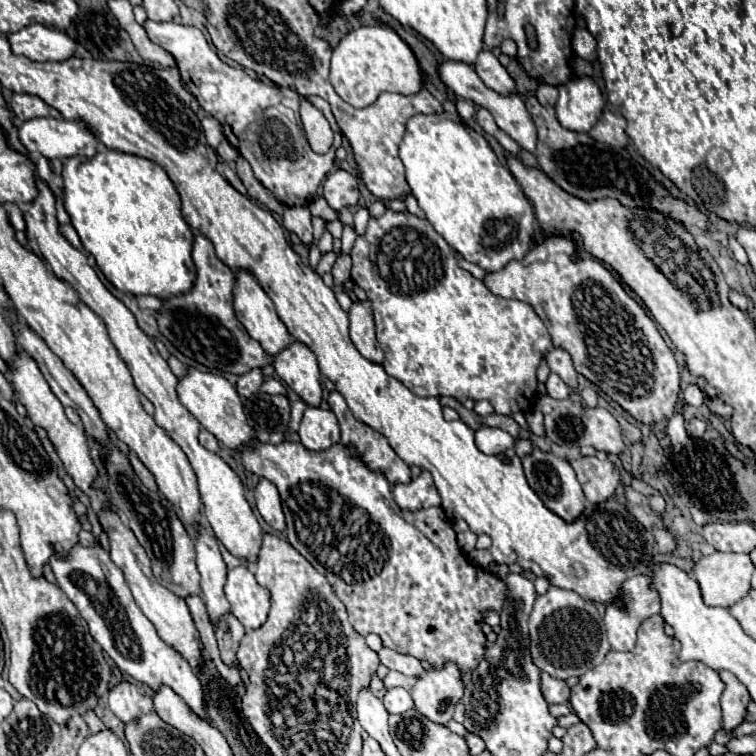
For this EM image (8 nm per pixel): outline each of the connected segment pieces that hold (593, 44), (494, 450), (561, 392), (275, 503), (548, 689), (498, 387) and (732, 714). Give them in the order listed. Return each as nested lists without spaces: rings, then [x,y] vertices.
[[[581,27],[575,29],[575,33],[573,33],[573,49],[585,61],[595,61],[597,59],[597,41],[587,29],[581,29]]]
[[[483,425],[481,429],[475,431],[475,445],[485,455],[497,455],[497,453],[503,453],[503,451],[511,449],[515,445],[515,441],[503,429]]]
[[[555,373],[549,375],[545,387],[547,387],[547,395],[553,397],[553,399],[565,399],[567,395],[571,395],[571,389],[569,389],[569,387],[559,379],[559,375],[555,375]]]
[[[259,479],[253,495],[255,495],[257,511],[261,513],[265,523],[277,533],[285,531],[285,515],[281,509],[281,499],[279,499],[277,487],[267,479]]]
[[[545,671],[541,673],[541,691],[543,691],[547,703],[569,703],[569,697],[571,697],[571,689],[569,689],[567,681],[555,679]]]
[[[387,209],[381,217],[371,217],[369,219],[369,225],[365,229],[363,235],[357,237],[353,249],[351,249],[351,257],[353,257],[353,269],[351,269],[351,279],[355,281],[355,285],[359,285],[371,305],[373,305],[373,315],[375,315],[375,331],[377,331],[377,341],[381,343],[381,349],[385,353],[385,361],[383,361],[383,369],[395,377],[397,381],[401,381],[411,393],[415,393],[417,397],[443,397],[443,395],[449,395],[449,397],[455,397],[457,401],[465,401],[465,399],[473,399],[473,401],[491,401],[491,405],[495,407],[495,413],[499,415],[513,415],[517,411],[521,413],[527,413],[533,403],[535,403],[535,389],[537,389],[537,377],[535,377],[535,371],[541,363],[541,357],[545,351],[551,349],[551,335],[549,331],[543,327],[543,321],[539,319],[539,315],[533,311],[533,307],[529,303],[523,303],[523,301],[517,301],[517,299],[503,299],[503,297],[497,297],[493,295],[483,281],[475,279],[469,271],[461,269],[457,259],[455,259],[455,253],[453,249],[447,245],[447,241],[431,227],[431,223],[427,223],[427,219],[421,219],[421,217],[415,217],[411,215],[409,211],[401,211],[401,213],[395,213],[391,209]]]
[[[721,671],[719,677],[727,685],[725,691],[723,691],[723,697],[721,697],[723,729],[727,733],[731,733],[737,725],[741,725],[745,721],[747,705],[749,705],[751,699],[747,695],[747,689],[743,687],[743,683],[739,683],[739,679],[735,675],[731,675],[729,671]]]

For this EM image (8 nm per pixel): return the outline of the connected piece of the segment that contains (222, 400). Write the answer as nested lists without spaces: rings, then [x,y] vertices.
[[[187,367],[187,375],[179,377],[177,395],[179,395],[179,401],[187,407],[187,411],[207,431],[211,431],[219,439],[219,443],[223,443],[225,447],[237,451],[239,447],[247,447],[247,443],[251,443],[251,439],[255,439],[255,431],[251,431],[251,427],[247,425],[241,399],[235,391],[235,387],[225,377],[209,373],[209,371],[199,371],[195,367]]]

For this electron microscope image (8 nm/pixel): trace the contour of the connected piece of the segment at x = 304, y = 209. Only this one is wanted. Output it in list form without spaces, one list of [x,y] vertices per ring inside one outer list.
[[[295,205],[287,207],[283,213],[283,227],[291,233],[295,233],[305,245],[311,245],[313,241],[313,227],[311,227],[311,211],[309,205]]]

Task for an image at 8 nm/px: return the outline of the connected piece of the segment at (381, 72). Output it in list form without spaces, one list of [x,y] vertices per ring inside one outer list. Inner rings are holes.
[[[379,25],[353,29],[333,47],[329,79],[337,95],[359,109],[371,105],[383,91],[413,95],[423,89],[419,63],[409,45],[391,27]]]

